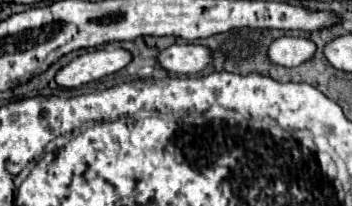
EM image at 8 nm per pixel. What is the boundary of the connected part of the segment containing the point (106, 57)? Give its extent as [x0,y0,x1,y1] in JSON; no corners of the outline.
[56,49,132,87]

